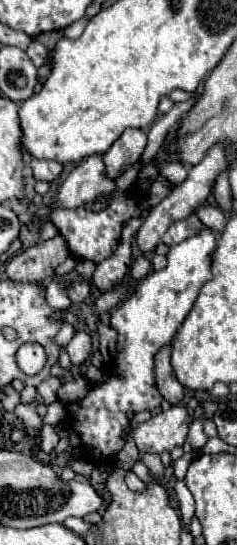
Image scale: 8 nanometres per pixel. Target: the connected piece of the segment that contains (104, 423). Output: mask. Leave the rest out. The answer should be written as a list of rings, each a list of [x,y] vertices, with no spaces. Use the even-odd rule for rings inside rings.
[[[203,227],[197,235],[171,247],[167,255],[167,267],[147,275],[137,291],[111,313],[111,327],[115,327],[119,335],[119,353],[115,365],[109,371],[109,379],[101,385],[93,385],[85,399],[67,407],[69,415],[77,419],[73,427],[85,445],[81,455],[89,453],[89,457],[95,459],[113,461],[125,445],[121,431],[123,425],[129,423],[127,411],[153,411],[161,405],[163,397],[157,391],[153,379],[153,357],[161,347],[171,343],[179,325],[191,311],[199,289],[205,281],[211,279],[211,255],[215,247],[217,231],[209,227]]]

